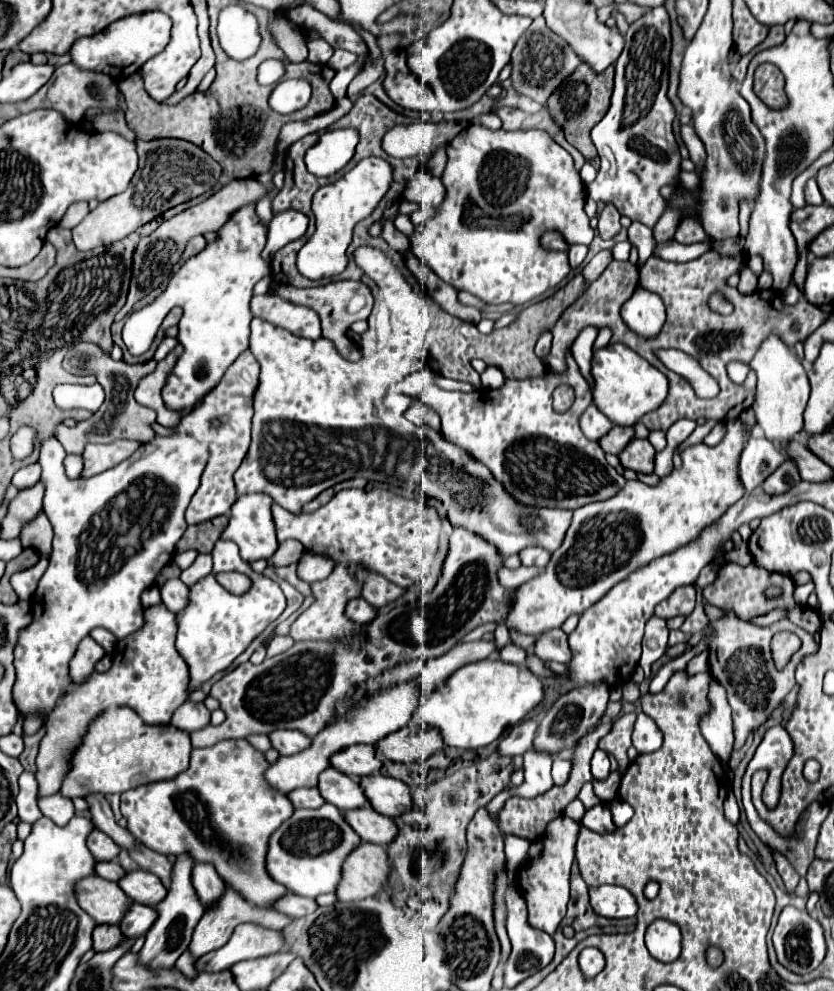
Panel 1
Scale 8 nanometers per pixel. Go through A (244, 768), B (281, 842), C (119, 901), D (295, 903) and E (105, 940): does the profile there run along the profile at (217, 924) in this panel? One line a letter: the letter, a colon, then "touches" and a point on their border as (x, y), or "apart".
A: touches (247, 900)
B: apart
C: apart
D: touches (278, 911)
E: apart

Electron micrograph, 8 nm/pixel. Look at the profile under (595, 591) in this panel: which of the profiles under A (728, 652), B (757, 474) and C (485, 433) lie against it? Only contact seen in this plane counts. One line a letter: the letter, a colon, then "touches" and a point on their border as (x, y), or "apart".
A: apart
B: touches (737, 467)
C: touches (602, 500)

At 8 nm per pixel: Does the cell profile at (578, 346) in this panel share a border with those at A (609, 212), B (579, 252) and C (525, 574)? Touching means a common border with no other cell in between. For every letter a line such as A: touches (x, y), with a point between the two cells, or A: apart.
A: apart
B: apart
C: apart

